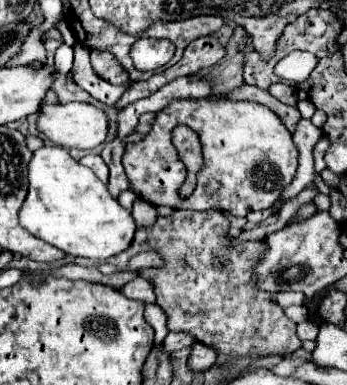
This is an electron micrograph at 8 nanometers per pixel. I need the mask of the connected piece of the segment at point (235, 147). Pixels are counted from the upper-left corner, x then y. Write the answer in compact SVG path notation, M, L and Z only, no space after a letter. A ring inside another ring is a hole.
M207 97L207 99L175 99L169 107L157 111L155 123L151 131L137 143L129 143L123 153L123 167L129 177L129 189L133 189L143 201L151 205L167 205L171 209L191 209L191 211L229 211L235 217L245 217L249 211L269 209L277 197L287 189L291 179L295 177L297 169L297 149L291 139L291 133L279 121L279 117L259 103L249 101L231 101L227 97ZM177 125L191 127L201 143L203 149L203 167L197 173L197 187L189 199L179 197L179 187L187 179L187 167L181 161L177 149L171 143L171 131Z

